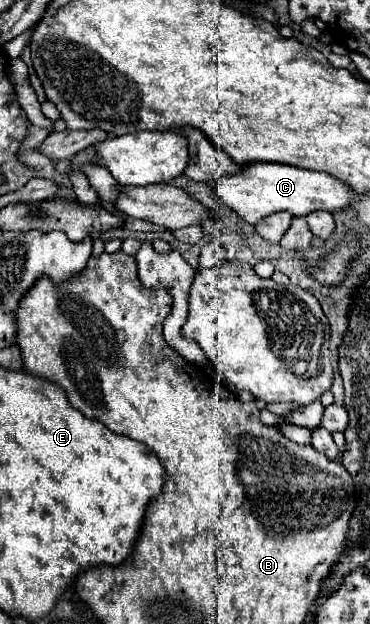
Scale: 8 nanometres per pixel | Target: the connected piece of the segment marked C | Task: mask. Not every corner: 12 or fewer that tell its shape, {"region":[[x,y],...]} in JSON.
{"region":[[249,163],[213,185],[239,219],[347,211],[333,175]]}

